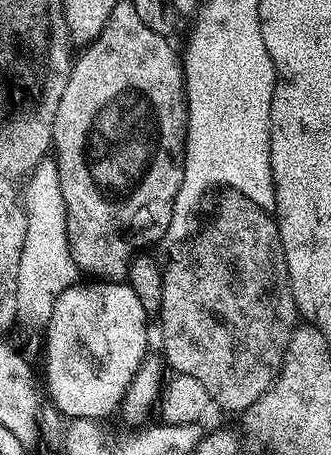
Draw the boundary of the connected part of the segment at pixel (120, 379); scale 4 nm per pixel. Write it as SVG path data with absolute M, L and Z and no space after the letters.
M78 281L73 286L68 287L63 293L57 295L57 300L53 306L53 312L49 318L48 327L44 328L43 336L45 335L45 379L43 375L43 383L47 388L49 386L49 395L52 406L56 407L61 412L62 416L69 419L95 419L98 421L104 420L104 415L109 415L118 410L121 404L121 398L125 395L125 390L129 388L132 382L133 375L136 373L141 363L147 355L145 350L149 345L149 323L150 316L145 314L142 303L139 297L135 297L135 289L129 287L125 281Z

